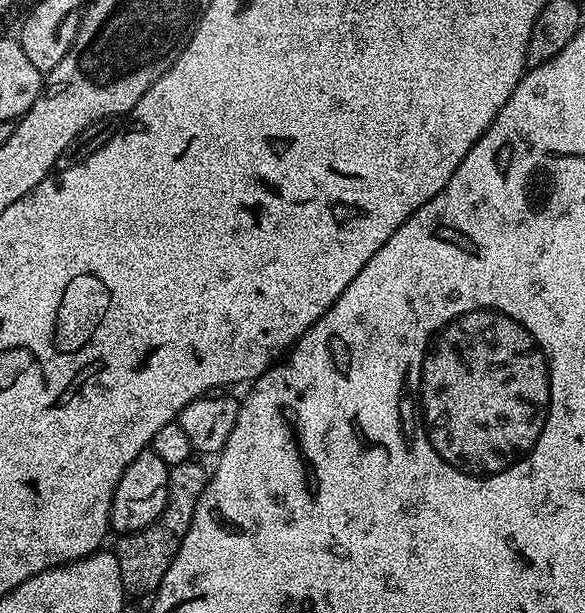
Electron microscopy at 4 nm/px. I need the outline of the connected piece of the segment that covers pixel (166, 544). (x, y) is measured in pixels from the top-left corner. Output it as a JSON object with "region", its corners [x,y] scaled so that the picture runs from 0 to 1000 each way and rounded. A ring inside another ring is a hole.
{"region":[[[325,749],[315,757],[292,759],[287,773],[287,824],[277,832],[274,843],[241,868],[221,868],[200,879],[205,883],[195,889],[195,899],[209,930],[214,967],[226,971],[227,966],[232,972],[250,971],[248,974],[265,967],[284,930],[291,930],[291,917],[297,917],[297,904],[304,904],[311,878],[318,878],[318,865],[325,865],[338,812],[345,812],[345,799],[352,799],[356,791],[357,765],[335,755],[333,749]]]}

